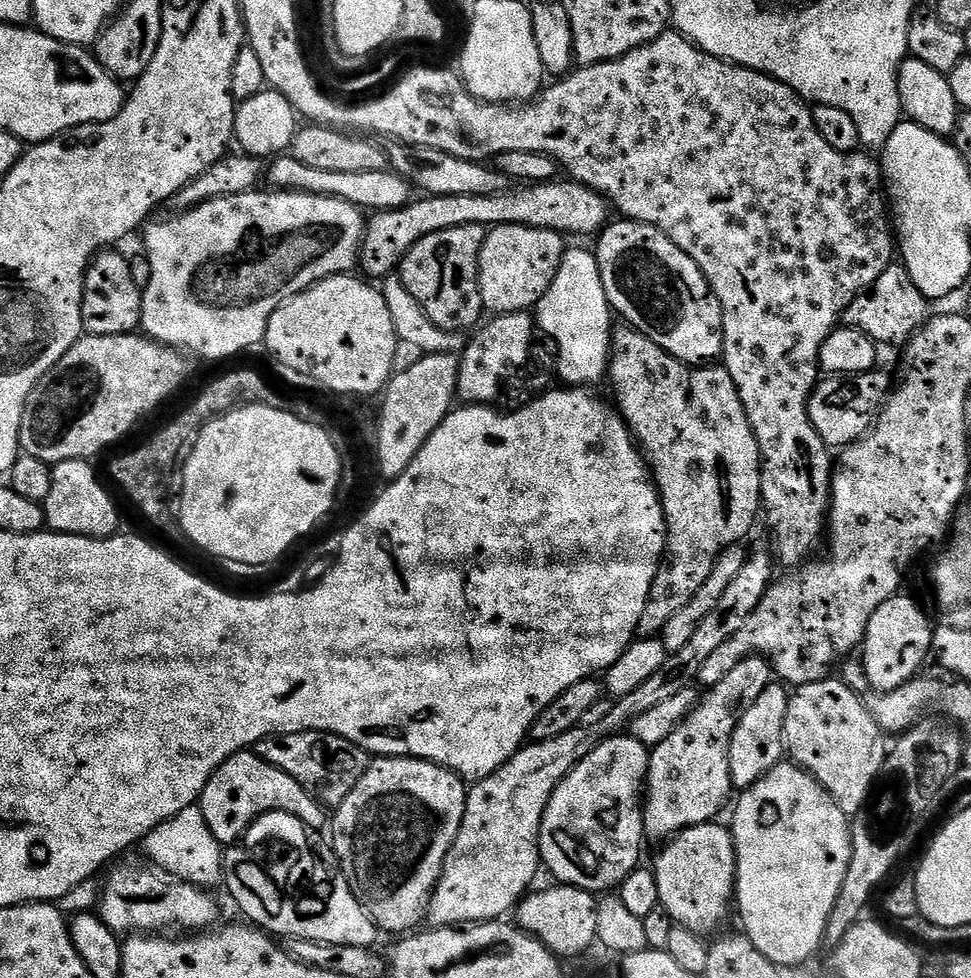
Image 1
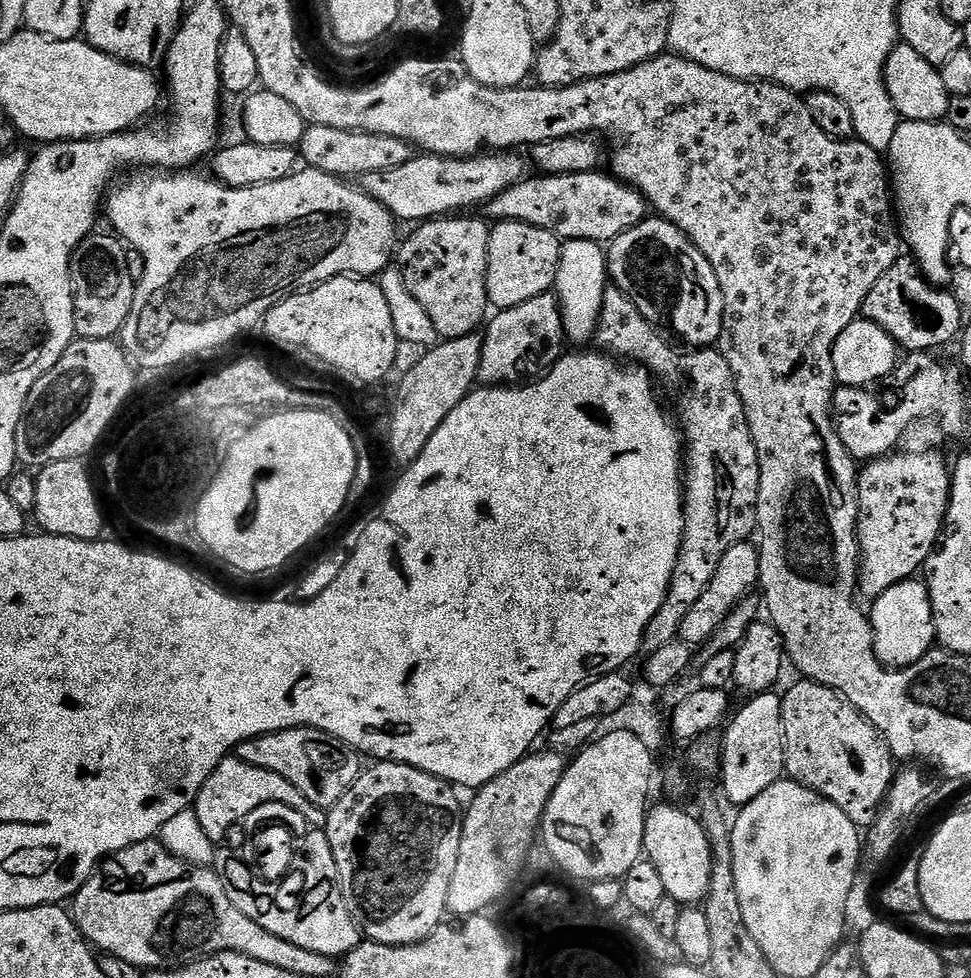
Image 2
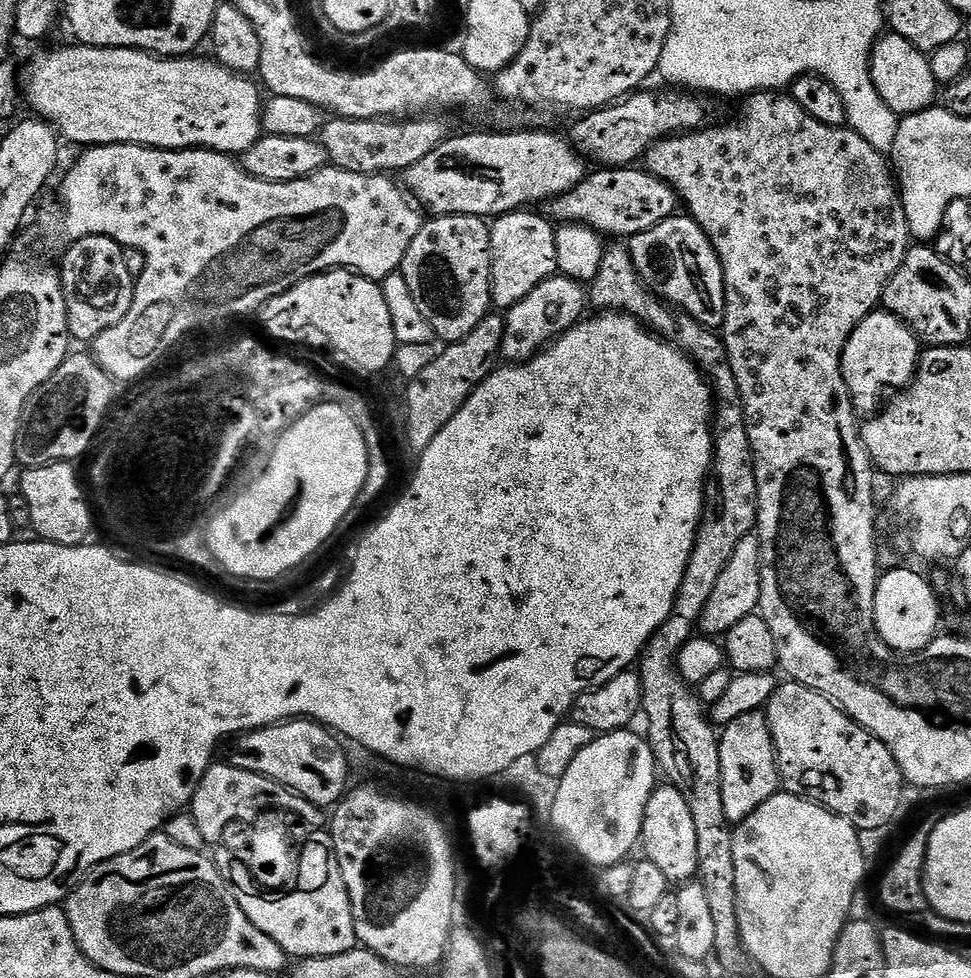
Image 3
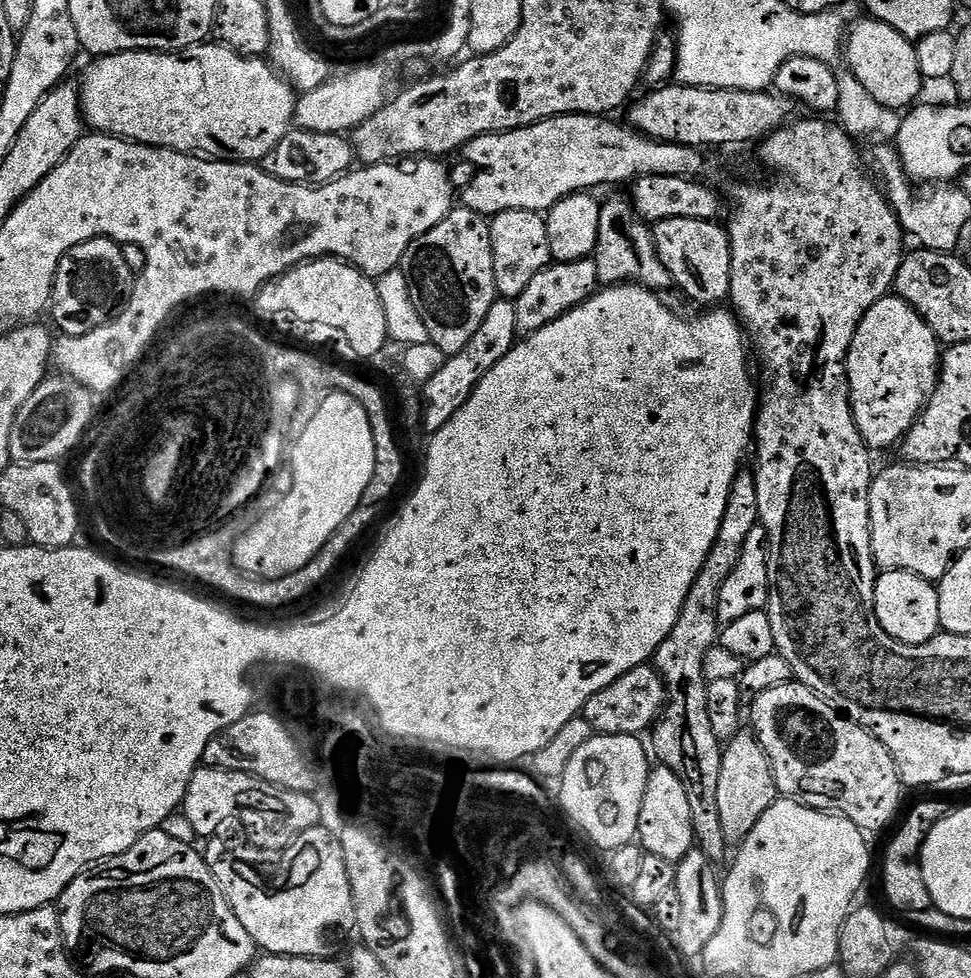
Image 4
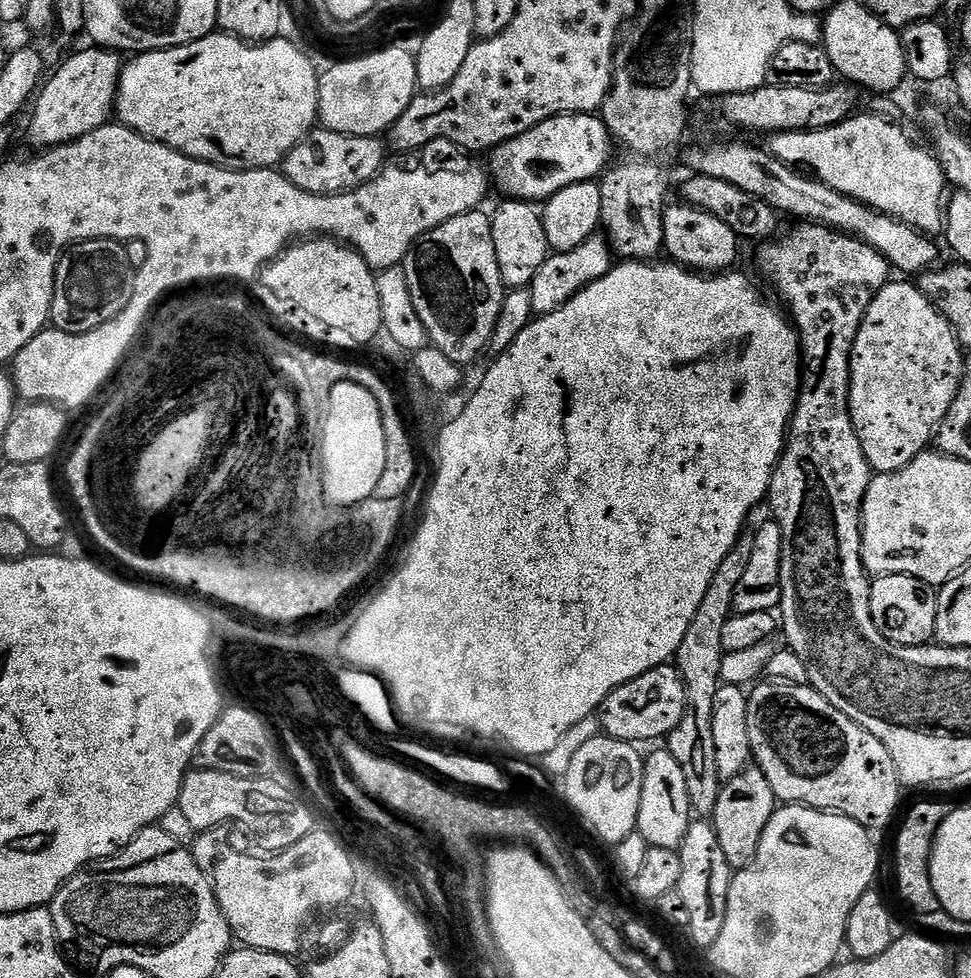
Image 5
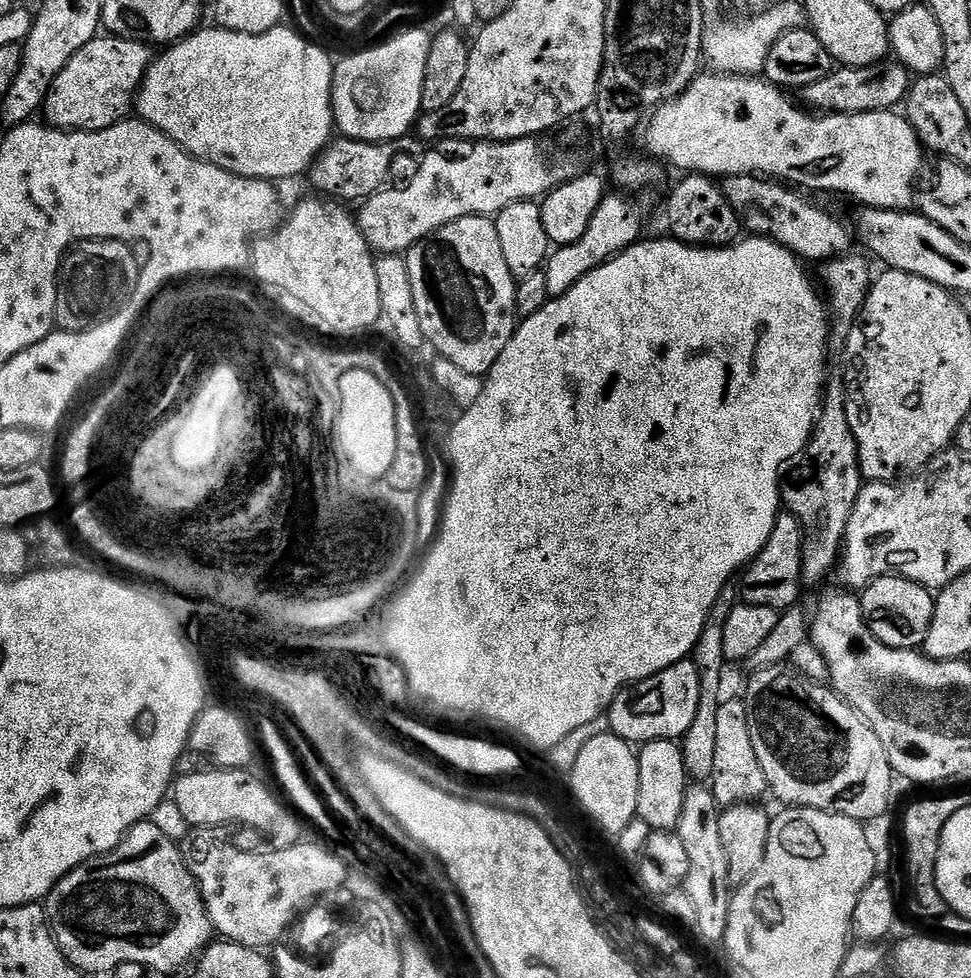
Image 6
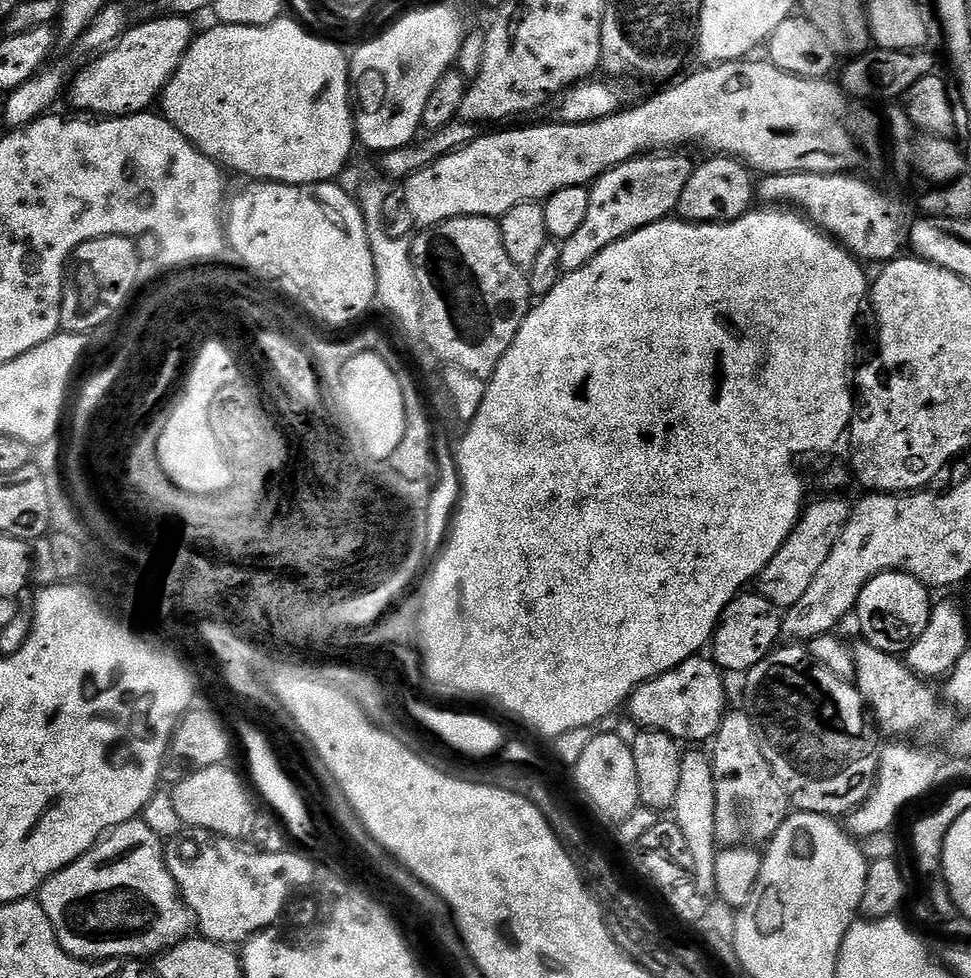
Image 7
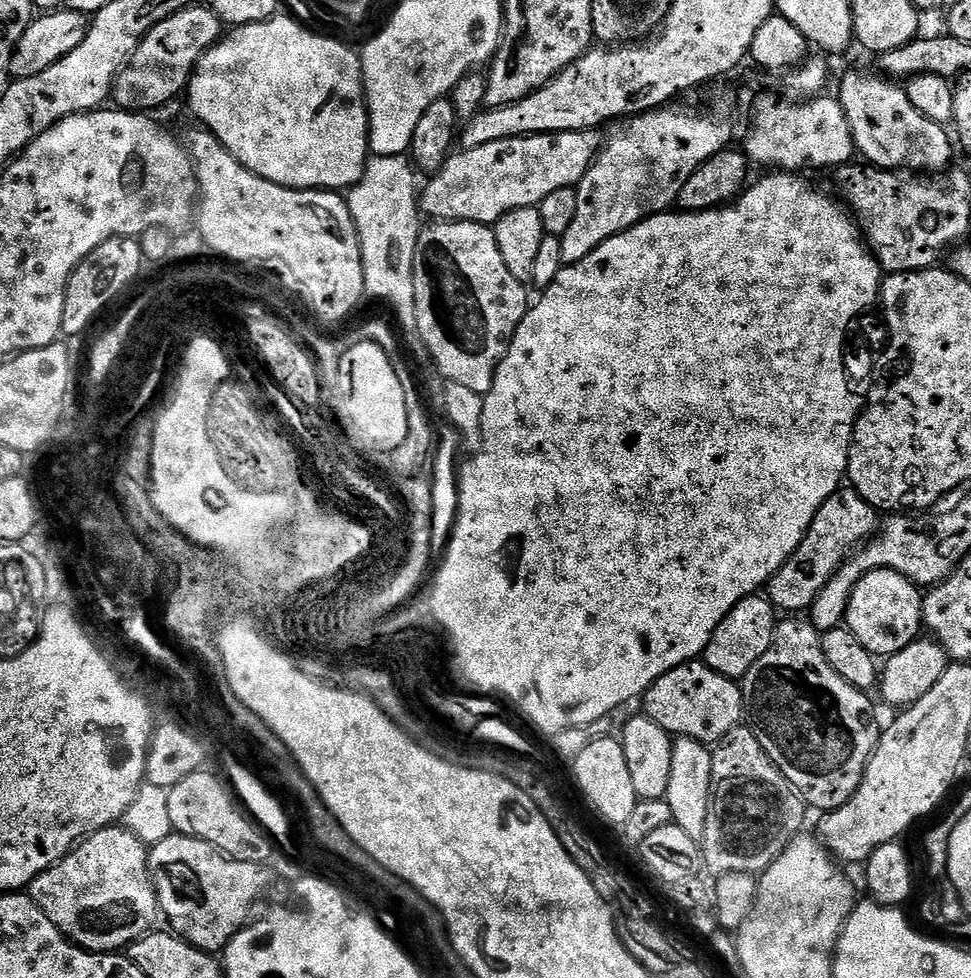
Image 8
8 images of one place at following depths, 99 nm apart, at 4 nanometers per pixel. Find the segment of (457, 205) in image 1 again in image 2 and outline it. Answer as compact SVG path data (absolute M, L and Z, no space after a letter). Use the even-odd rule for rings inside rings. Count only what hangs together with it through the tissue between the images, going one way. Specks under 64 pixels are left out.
M597 170L561 176L529 175L510 190L504 190L489 200L486 211L489 216L487 219L492 222L526 222L526 226L550 230L550 234L562 242L585 240L604 246L617 240L626 230L641 224L649 215L650 209L638 190L617 180L607 171Z

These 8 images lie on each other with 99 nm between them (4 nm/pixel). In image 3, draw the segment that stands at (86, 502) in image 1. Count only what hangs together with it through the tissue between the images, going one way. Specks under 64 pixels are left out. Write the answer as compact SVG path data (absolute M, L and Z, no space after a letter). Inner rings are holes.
M43 464L37 468L24 468L21 471L19 495L26 498L30 506L30 528L39 539L49 540L52 544L74 546L83 544L94 529L94 523L84 512L84 500L80 500L80 488L76 488L77 477L68 472L61 464Z

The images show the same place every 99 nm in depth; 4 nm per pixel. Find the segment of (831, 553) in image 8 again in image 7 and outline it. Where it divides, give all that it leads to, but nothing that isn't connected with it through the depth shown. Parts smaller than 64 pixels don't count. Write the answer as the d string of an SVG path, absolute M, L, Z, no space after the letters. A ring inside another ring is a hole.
M820 500L817 504L809 503L800 513L800 521L796 529L782 542L782 550L770 558L766 570L756 577L754 581L755 591L762 598L769 600L772 605L781 610L786 610L806 594L810 582L818 574L822 562L830 558L830 550L834 550L834 542L838 542L840 530L844 523L851 518L854 508L844 500Z

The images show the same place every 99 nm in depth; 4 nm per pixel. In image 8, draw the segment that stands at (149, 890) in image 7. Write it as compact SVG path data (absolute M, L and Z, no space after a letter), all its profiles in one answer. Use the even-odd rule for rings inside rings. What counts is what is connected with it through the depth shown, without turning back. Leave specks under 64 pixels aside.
M123 826L103 828L86 839L81 840L75 849L63 856L55 866L44 872L30 885L30 895L39 904L42 911L58 926L58 930L88 952L115 953L127 949L139 936L157 927L156 916L161 915L160 898L156 895L148 870L149 845L140 841L137 836Z

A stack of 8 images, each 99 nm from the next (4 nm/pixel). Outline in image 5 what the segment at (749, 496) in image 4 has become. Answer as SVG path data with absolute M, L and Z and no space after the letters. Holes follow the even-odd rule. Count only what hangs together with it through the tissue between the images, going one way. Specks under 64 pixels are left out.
M742 534L738 542L722 558L722 566L710 578L710 587L706 589L706 598L702 598L702 606L698 606L698 614L694 614L694 622L690 622L690 630L686 630L686 638L682 638L682 646L678 646L674 657L674 667L680 671L680 676L686 686L686 710L682 714L682 722L666 738L666 747L674 758L678 758L678 766L682 766L682 774L686 774L686 790L690 794L692 811L697 817L711 817L713 810L718 806L718 794L722 787L722 781L718 774L718 766L714 762L714 730L712 729L712 715L714 714L714 694L720 689L720 671L722 670L722 658L725 651L722 646L722 626L726 626L729 616L733 615L732 602L734 590L738 590L738 582L746 571L750 562L750 553L754 550L754 535Z

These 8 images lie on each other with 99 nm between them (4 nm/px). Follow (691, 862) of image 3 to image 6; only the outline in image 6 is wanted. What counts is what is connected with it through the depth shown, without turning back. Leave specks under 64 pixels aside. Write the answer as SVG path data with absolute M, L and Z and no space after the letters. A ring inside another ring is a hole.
M659 740L643 745L638 752L638 810L636 815L654 832L679 829L682 806L690 787L684 749L675 740Z

